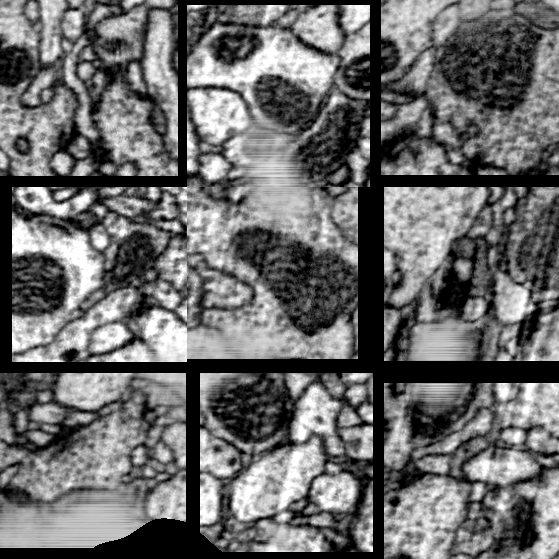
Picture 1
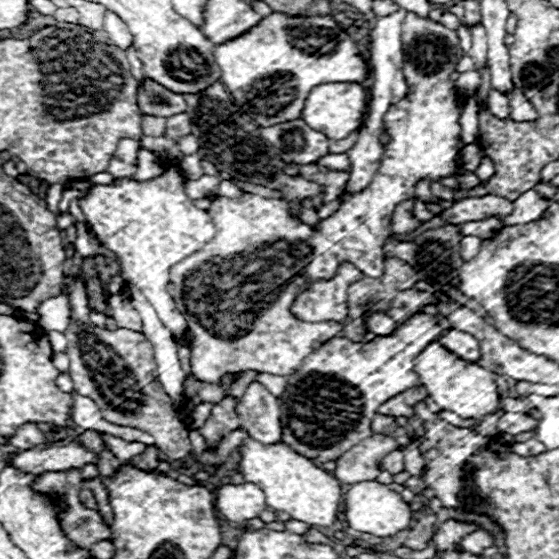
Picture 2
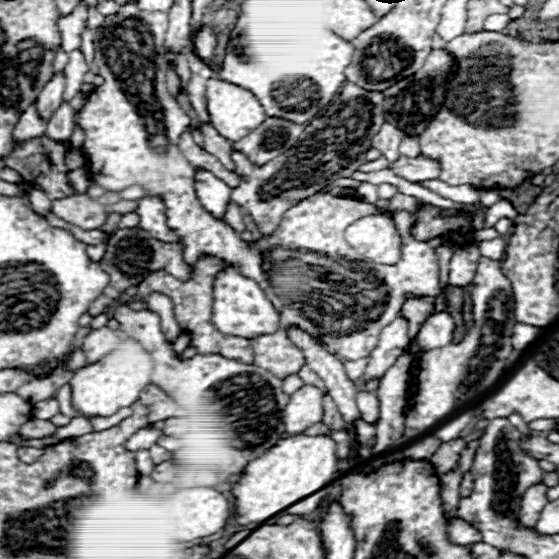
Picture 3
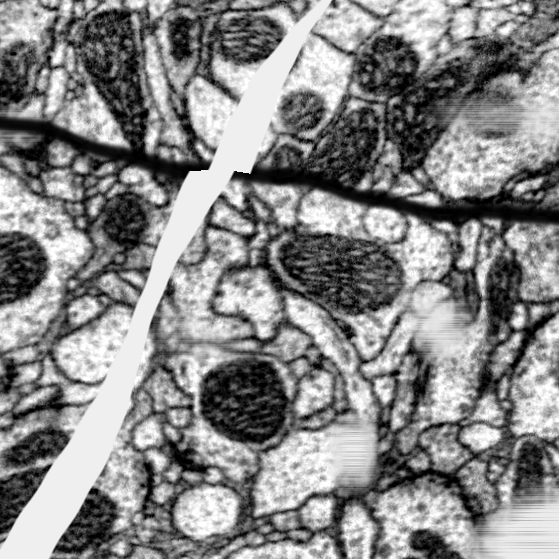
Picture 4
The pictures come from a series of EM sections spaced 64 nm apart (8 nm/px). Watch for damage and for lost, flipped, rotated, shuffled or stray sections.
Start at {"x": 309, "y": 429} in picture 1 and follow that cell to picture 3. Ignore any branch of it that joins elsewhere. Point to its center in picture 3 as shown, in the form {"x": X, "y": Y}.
{"x": 305, "y": 409}

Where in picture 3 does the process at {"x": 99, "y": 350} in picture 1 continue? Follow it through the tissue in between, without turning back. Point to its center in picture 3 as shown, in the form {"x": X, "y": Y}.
{"x": 100, "y": 343}

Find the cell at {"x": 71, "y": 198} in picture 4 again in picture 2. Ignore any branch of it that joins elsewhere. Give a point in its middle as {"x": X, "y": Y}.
{"x": 477, "y": 209}

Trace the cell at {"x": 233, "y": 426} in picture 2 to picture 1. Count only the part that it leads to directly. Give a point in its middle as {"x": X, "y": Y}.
{"x": 350, "y": 417}

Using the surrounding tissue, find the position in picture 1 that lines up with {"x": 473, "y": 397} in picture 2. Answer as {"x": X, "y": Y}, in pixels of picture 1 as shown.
{"x": 84, "y": 386}

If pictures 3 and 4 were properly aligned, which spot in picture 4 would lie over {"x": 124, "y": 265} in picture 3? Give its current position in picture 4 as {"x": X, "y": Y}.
{"x": 112, "y": 236}

